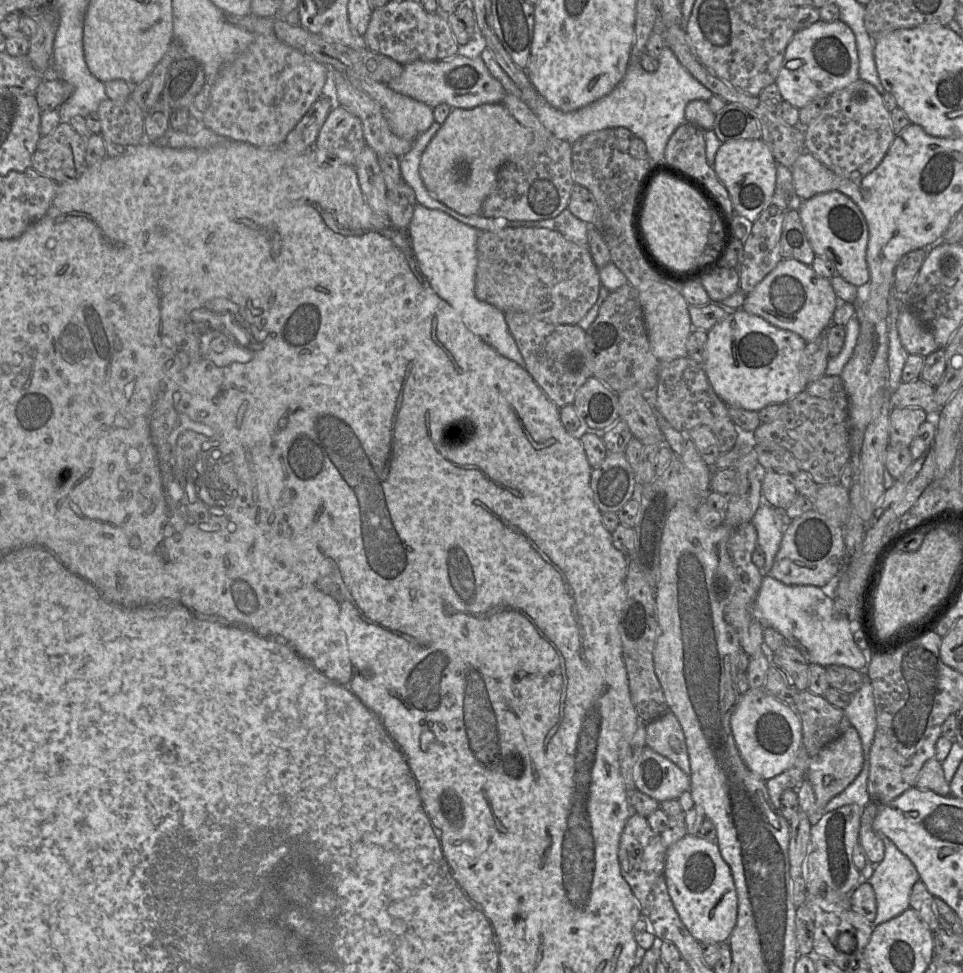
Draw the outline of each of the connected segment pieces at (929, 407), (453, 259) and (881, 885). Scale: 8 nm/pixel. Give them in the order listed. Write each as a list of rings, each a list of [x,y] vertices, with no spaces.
[[[917,379],[909,383],[901,383],[899,388],[891,394],[892,408],[921,408],[933,418],[940,408],[935,400],[935,388]]]
[[[434,121],[413,144],[412,149],[399,160],[401,176],[415,192],[417,204],[406,230],[410,247],[421,274],[428,281],[436,295],[449,304],[461,317],[465,326],[498,354],[524,367],[524,359],[508,329],[505,313],[495,306],[480,301],[475,295],[477,241],[480,231],[497,232],[510,225],[496,226],[477,223],[476,219],[466,219],[463,215],[438,201],[427,189],[419,174],[421,156],[427,145],[440,129]]]
[[[886,836],[880,837],[885,847],[885,855],[883,860],[874,866],[874,871],[867,880],[873,887],[877,904],[873,926],[886,922],[910,908],[911,889],[920,880],[910,859],[894,847]]]

